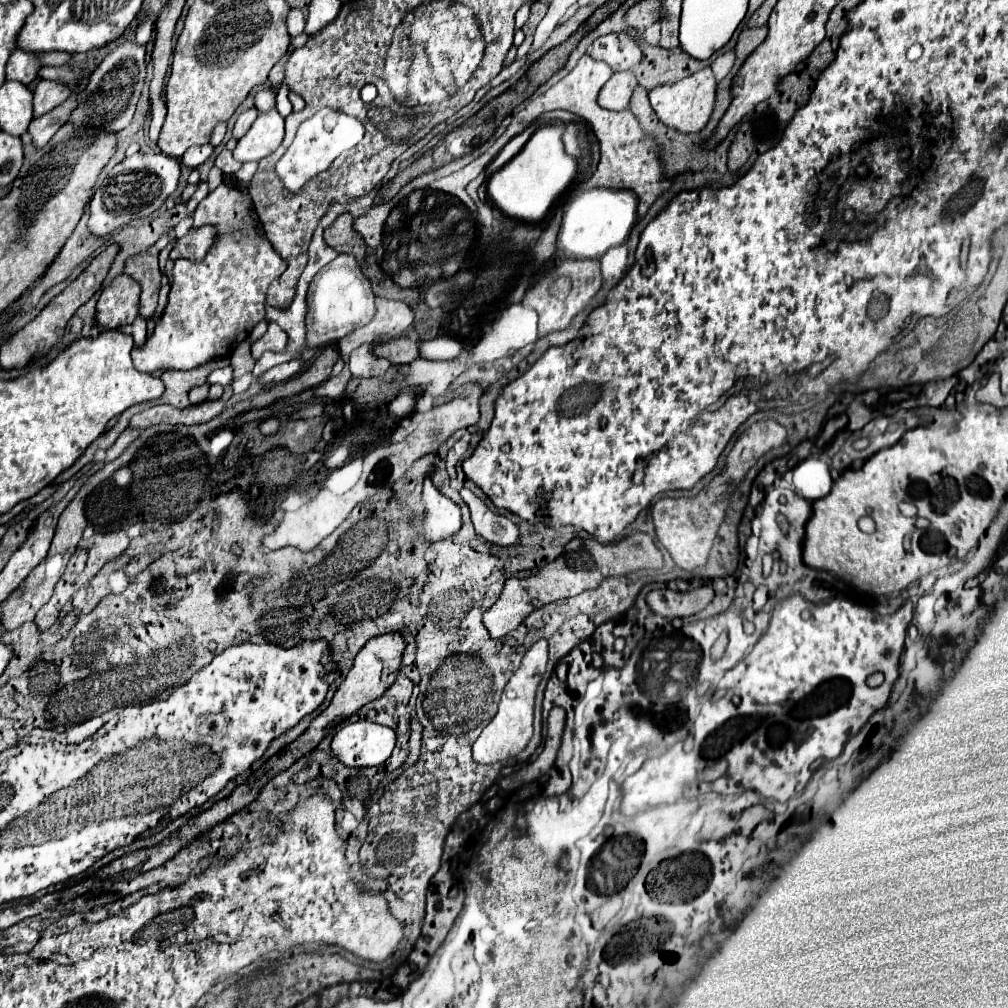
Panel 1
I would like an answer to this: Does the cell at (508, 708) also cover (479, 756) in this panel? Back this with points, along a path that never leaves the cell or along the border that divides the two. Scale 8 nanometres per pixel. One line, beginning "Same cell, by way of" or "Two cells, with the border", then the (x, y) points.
Same cell, by way of (498, 732)

